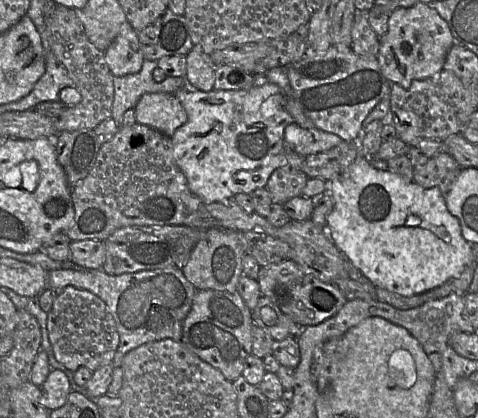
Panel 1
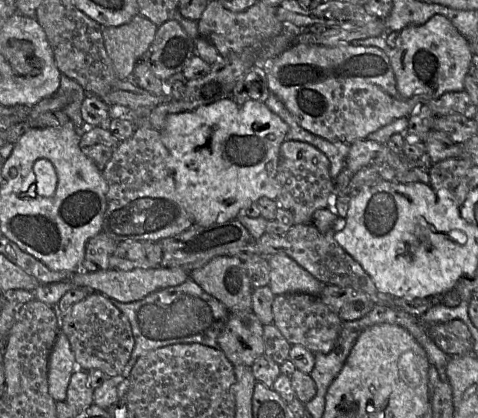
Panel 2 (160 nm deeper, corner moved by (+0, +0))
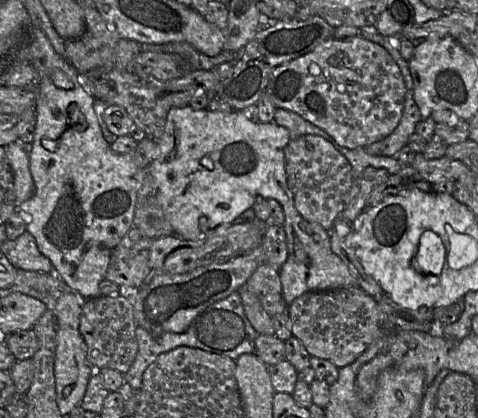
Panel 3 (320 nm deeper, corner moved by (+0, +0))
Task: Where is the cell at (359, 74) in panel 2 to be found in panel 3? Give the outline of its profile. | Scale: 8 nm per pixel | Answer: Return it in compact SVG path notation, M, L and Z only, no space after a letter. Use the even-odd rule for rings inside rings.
M359 36L328 39L311 52L275 68L266 90L276 108L294 112L324 130L339 145L357 149L379 141L398 126L406 87L389 52Z

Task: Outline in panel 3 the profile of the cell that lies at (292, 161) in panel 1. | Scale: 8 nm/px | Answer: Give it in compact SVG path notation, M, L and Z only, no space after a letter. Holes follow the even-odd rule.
M302 135L285 148L287 184L300 215L328 231L348 205L348 195L354 180L349 161L327 140L317 135Z

